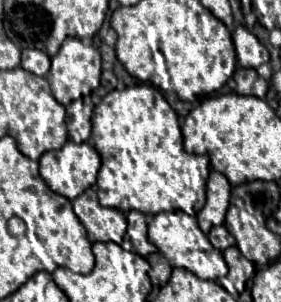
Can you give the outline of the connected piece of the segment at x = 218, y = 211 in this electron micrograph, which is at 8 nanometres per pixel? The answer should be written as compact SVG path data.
M210 172L208 176L208 200L206 206L202 208L202 212L198 214L198 222L200 222L200 230L204 230L206 234L210 232L210 228L224 224L224 216L226 216L226 208L230 202L230 182L226 180L224 174L220 172Z

